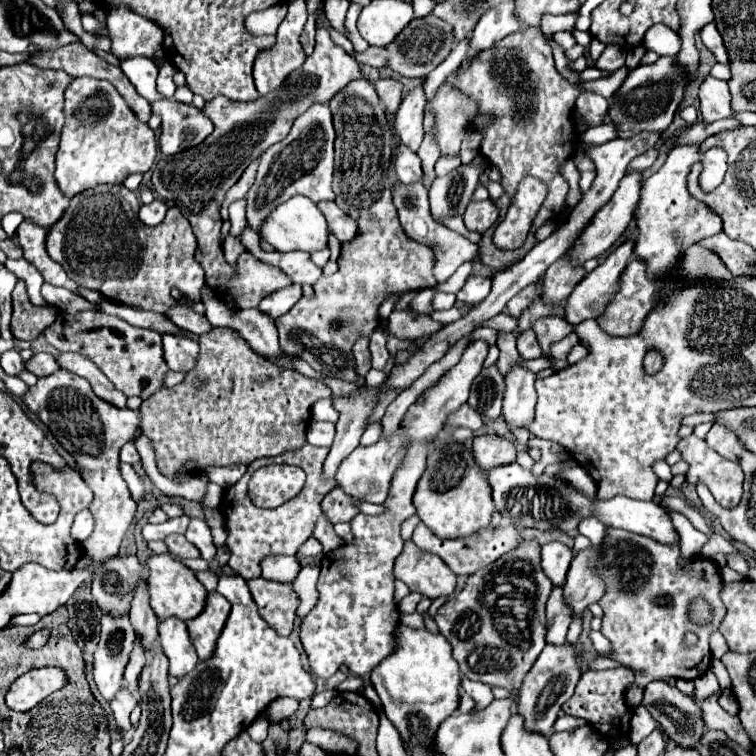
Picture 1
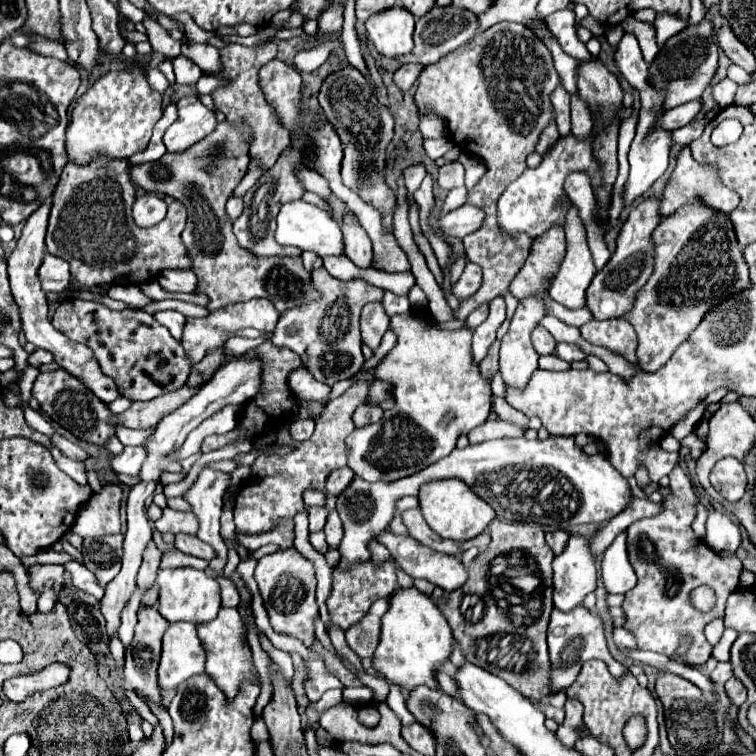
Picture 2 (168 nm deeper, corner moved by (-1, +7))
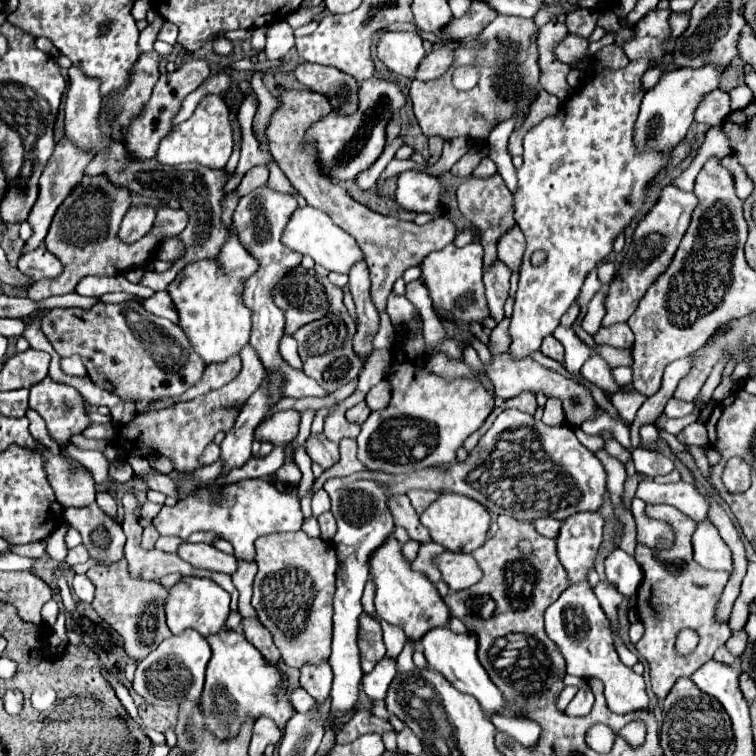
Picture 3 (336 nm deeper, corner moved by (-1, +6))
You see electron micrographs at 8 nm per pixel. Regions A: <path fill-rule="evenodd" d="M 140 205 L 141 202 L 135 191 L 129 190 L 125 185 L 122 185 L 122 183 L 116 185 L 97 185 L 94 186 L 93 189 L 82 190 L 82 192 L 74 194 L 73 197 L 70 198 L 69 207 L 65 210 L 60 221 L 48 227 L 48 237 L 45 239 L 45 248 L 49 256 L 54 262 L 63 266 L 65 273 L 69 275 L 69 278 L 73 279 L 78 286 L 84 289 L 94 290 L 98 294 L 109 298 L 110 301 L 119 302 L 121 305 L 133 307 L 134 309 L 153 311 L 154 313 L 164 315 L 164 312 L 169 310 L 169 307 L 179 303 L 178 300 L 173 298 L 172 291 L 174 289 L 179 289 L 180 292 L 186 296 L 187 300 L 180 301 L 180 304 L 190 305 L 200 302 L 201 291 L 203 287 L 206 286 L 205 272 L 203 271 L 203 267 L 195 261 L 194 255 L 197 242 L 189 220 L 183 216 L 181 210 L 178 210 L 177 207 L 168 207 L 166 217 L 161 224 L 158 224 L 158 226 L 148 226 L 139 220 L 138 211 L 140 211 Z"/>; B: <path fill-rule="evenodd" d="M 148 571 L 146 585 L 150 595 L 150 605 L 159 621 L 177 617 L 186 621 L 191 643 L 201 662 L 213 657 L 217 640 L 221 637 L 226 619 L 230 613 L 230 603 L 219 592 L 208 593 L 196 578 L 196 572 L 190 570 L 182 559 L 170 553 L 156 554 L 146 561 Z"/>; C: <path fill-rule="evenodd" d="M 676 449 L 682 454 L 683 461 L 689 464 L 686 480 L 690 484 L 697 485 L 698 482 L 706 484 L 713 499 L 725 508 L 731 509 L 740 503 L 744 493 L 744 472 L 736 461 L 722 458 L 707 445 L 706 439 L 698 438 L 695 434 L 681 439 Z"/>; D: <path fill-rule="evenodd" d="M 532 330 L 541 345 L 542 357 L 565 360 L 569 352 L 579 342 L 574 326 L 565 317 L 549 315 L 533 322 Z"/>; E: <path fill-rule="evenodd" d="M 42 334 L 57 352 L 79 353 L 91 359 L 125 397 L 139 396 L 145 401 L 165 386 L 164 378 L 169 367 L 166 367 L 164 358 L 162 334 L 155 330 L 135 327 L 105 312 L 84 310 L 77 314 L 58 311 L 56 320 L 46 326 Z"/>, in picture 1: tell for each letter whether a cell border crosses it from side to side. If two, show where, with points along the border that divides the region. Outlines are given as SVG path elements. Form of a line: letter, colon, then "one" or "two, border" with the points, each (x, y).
A: one
B: two, border (208, 593), (202, 611), (186, 621)
C: one
D: two, border (573, 331), (554, 341), (549, 346), (550, 356)
E: one

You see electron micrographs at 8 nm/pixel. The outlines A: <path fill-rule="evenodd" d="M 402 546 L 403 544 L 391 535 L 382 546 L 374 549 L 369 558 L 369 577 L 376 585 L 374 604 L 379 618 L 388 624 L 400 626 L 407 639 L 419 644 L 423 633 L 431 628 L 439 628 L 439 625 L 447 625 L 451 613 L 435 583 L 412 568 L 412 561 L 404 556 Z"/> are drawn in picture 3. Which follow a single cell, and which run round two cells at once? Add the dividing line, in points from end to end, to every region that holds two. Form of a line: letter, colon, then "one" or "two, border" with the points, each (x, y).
A: one

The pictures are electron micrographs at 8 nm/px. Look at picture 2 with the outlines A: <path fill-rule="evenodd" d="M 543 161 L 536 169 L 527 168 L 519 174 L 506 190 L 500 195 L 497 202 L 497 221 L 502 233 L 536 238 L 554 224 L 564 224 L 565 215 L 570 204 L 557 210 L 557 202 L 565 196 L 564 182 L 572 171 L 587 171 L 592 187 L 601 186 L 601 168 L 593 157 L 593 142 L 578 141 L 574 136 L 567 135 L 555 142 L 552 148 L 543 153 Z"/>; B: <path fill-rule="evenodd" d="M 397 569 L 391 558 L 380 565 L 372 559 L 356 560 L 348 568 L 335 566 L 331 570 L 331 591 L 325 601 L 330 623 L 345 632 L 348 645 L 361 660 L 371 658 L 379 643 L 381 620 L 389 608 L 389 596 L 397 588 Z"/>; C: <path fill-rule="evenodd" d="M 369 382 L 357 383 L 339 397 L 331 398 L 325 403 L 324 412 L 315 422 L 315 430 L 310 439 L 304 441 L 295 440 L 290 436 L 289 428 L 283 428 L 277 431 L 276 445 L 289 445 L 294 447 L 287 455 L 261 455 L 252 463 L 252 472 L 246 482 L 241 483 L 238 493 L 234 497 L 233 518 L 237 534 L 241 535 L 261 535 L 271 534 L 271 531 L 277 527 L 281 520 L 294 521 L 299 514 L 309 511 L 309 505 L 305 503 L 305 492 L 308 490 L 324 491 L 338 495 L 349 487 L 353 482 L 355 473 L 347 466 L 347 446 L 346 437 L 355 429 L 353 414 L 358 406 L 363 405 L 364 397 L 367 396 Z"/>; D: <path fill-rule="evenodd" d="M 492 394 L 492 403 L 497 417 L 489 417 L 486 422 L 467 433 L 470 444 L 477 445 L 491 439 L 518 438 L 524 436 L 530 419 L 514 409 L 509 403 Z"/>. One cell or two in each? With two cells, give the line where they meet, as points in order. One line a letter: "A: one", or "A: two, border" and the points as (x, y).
A: one
B: two, border (388, 597), (383, 596), (377, 599), (358, 622), (352, 624), (344, 631)
C: two, border (347, 466), (335, 469), (326, 479), (325, 488)
D: two, border (497, 417), (511, 423), (524, 430)

